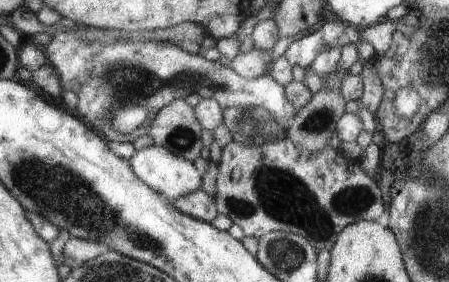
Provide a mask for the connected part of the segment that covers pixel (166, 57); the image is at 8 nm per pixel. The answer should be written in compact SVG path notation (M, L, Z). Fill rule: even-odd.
M66 22L68 31L55 31L49 44L43 47L47 58L47 64L53 66L57 74L63 91L71 90L77 94L79 104L74 108L74 112L81 114L81 120L107 141L133 143L137 138L148 134L153 118L169 104L177 99L185 99L191 94L199 94L201 98L214 99L223 109L225 108L263 108L267 110L275 122L287 130L297 114L299 108L295 108L285 94L285 86L279 84L271 75L263 75L254 79L245 79L239 73L232 70L229 66L222 66L219 61L207 61L203 56L189 54L184 51L179 44L169 42L119 42L104 45L93 40L92 44L84 43L83 39L76 34L75 24ZM123 104L139 104L141 108L147 108L147 122L143 122L139 128L135 128L130 134L121 134L111 128L111 114L117 112L119 106Z

